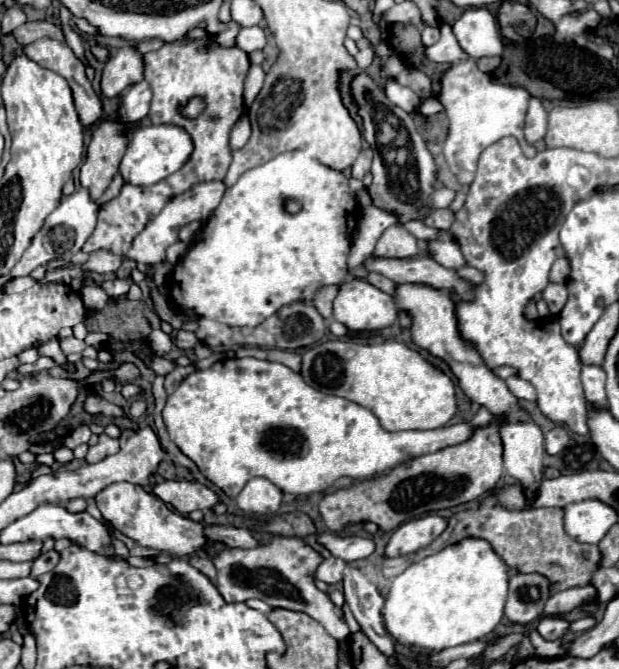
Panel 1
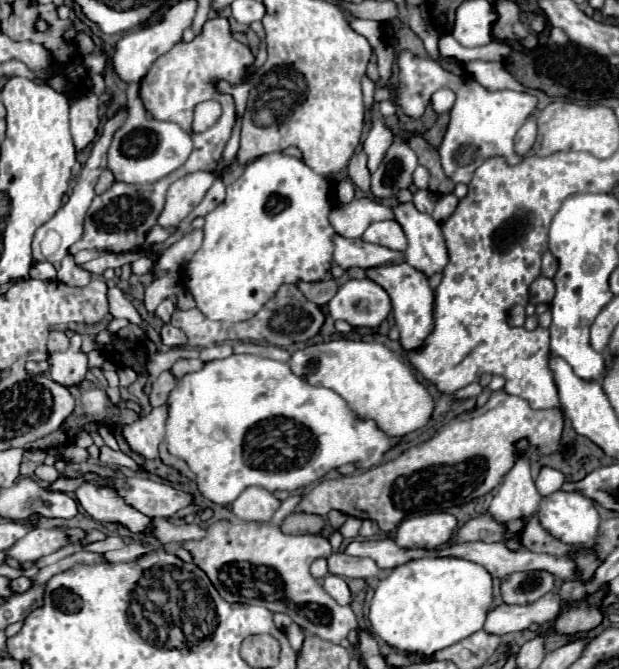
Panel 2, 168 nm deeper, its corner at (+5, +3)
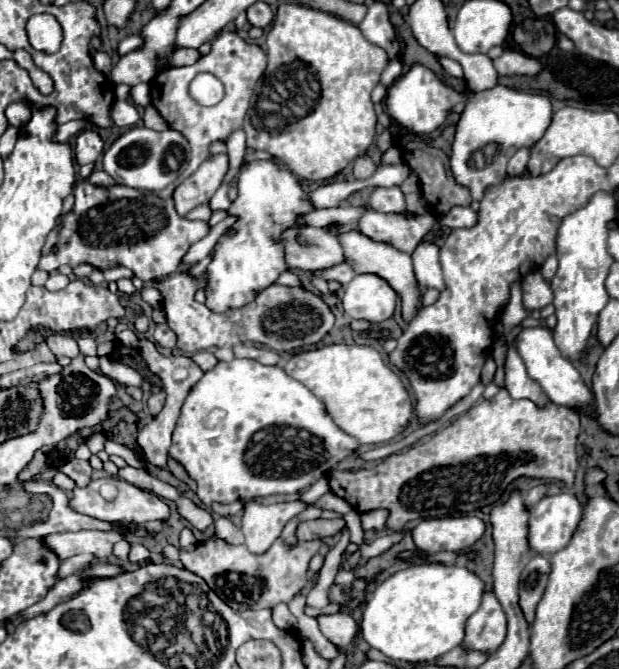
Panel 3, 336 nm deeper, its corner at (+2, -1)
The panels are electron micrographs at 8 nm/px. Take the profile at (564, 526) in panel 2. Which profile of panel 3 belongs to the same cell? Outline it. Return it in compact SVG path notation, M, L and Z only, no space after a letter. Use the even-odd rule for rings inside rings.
M569 492L545 496L529 512L529 548L537 554L553 554L565 548L577 530L583 504Z

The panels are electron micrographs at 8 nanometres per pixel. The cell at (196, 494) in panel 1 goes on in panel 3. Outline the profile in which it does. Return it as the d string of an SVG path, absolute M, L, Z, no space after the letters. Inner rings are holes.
M121 478L91 480L85 488L75 488L69 506L79 514L107 522L149 522L163 520L169 516L169 508L159 496L153 496L151 492L145 492Z

